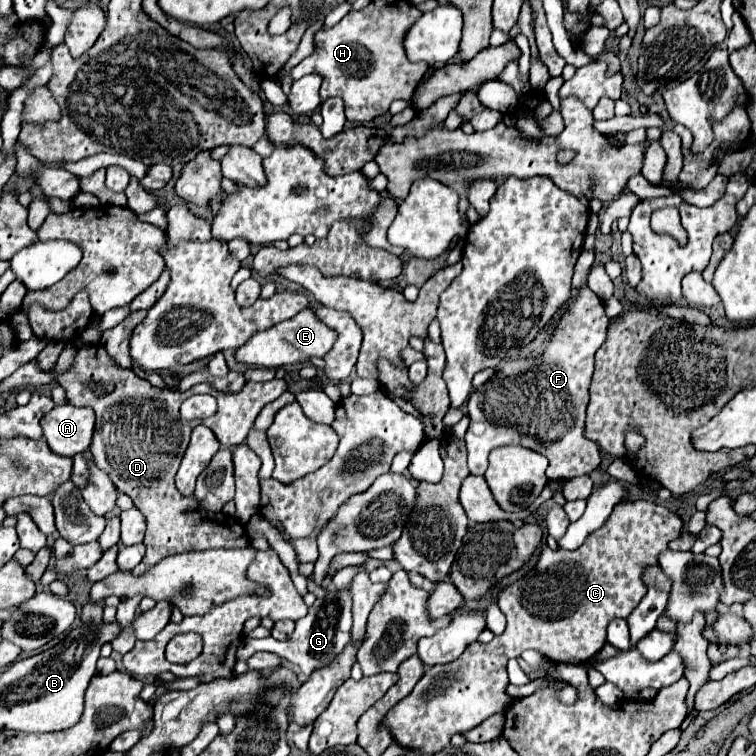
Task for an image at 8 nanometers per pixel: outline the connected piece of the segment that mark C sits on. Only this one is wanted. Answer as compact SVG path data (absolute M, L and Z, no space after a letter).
M637 499L617 503L605 527L591 533L583 547L575 551L551 551L549 547L543 547L535 569L499 593L497 605L507 615L505 631L497 635L491 643L471 643L463 651L463 655L451 663L429 667L417 681L415 689L393 709L389 709L389 713L381 721L381 727L387 729L401 747L419 749L423 755L433 755L447 747L455 733L467 733L481 725L487 717L495 713L505 713L511 707L513 697L507 693L509 683L505 683L507 661L519 657L525 649L535 649L555 663L587 663L587 659L593 659L595 653L601 651L601 647L605 645L607 625L615 617L629 617L631 611L639 605L641 597L647 595L643 571L647 567L659 565L659 553L669 549L669 541L681 537L681 529L683 519L675 511L653 501Z

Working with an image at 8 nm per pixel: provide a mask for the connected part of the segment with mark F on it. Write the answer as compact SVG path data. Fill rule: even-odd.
M593 253L579 255L573 275L573 289L577 289L577 295L569 309L561 315L561 321L555 325L555 337L544 344L541 353L535 356L532 353L526 358L511 358L511 361L507 361L497 371L495 377L491 377L481 389L475 389L471 393L471 399L467 401L471 425L465 435L471 475L483 475L487 469L487 455L503 445L523 445L543 453L549 459L547 477L555 481L567 481L579 475L587 475L601 463L599 447L585 437L585 409L589 403L589 385L593 377L593 355L603 345L609 325L603 301L587 287L587 273L593 261Z

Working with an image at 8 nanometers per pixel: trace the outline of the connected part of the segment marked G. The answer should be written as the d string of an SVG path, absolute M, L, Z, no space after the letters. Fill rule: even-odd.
M331 591L325 599L317 599L315 605L309 607L309 613L295 623L295 631L289 635L289 641L277 641L271 635L265 639L245 637L237 649L237 659L247 661L257 651L273 651L283 659L291 661L303 677L309 677L313 671L333 663L343 653L349 641L351 641L351 595L349 591Z

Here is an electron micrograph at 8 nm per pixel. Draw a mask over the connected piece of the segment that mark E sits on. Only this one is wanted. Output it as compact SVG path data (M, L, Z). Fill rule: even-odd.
M303 309L297 313L293 319L287 319L283 323L277 323L275 327L253 335L243 347L237 349L237 361L245 365L255 365L255 367L271 367L279 369L283 365L293 365L293 363L303 363L311 357L325 357L333 343L337 341L337 333L327 327L313 309Z

